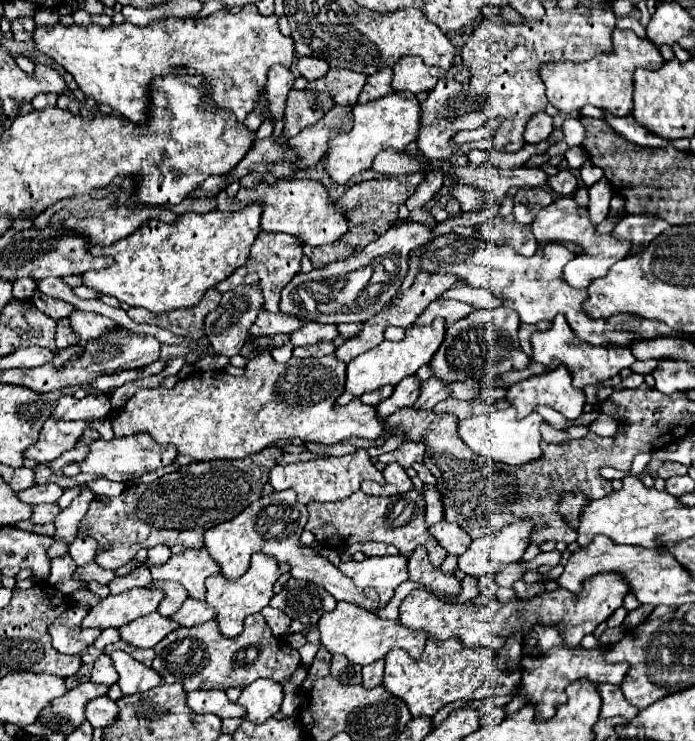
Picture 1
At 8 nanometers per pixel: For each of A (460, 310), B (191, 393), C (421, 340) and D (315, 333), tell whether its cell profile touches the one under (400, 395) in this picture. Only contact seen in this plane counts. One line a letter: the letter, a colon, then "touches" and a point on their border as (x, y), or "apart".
A: apart
B: touches (378, 414)
C: touches (404, 378)
D: apart

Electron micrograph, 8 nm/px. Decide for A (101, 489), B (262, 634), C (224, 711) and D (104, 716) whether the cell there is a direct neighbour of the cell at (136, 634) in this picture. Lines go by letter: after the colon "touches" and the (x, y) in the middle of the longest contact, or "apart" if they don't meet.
A: apart
B: touches (164, 636)
C: apart
D: apart

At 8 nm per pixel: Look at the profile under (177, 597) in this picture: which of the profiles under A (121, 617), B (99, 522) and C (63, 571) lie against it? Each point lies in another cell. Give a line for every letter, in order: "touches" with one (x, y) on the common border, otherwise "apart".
A: touches (162, 591)
B: apart
C: apart

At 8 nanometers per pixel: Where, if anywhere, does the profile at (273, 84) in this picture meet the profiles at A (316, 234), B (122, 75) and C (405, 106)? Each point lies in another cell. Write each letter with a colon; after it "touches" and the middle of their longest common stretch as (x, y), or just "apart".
A: apart
B: touches (270, 68)
C: apart

